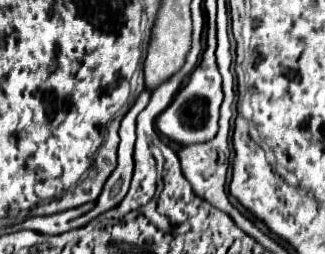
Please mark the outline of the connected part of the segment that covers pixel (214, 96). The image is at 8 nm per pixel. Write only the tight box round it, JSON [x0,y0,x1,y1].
[156,65,222,145]

